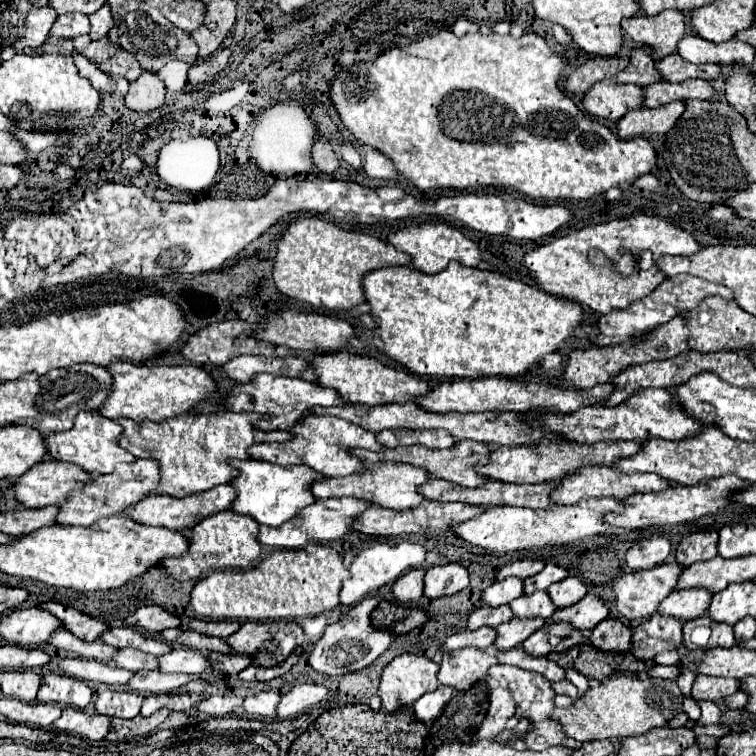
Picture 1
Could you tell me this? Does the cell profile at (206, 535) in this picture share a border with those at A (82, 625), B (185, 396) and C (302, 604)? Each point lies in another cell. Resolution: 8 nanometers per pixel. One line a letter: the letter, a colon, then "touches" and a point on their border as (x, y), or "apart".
A: apart
B: apart
C: touches (229, 569)

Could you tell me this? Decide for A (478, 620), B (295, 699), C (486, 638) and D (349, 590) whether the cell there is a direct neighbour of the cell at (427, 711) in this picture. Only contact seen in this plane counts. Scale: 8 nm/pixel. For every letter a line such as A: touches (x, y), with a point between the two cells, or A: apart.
A: apart
B: apart
C: apart
D: apart

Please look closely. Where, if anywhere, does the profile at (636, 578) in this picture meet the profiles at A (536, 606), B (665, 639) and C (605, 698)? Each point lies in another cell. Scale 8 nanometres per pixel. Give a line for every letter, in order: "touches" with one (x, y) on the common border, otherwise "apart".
A: apart
B: touches (649, 617)
C: apart

